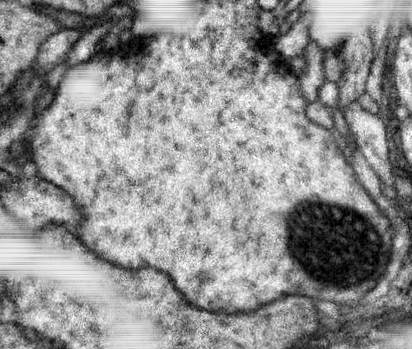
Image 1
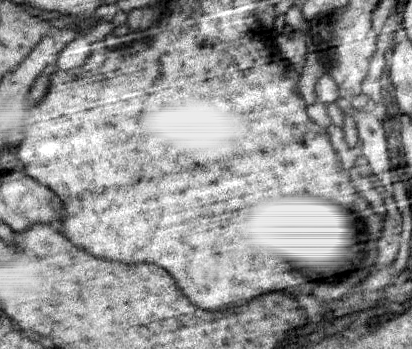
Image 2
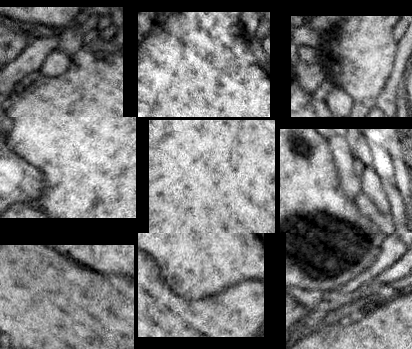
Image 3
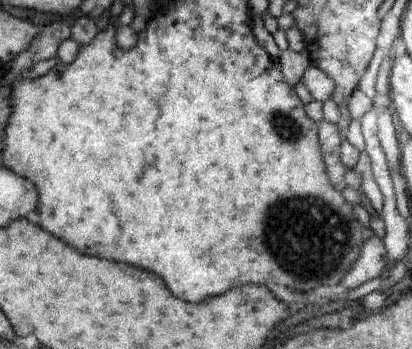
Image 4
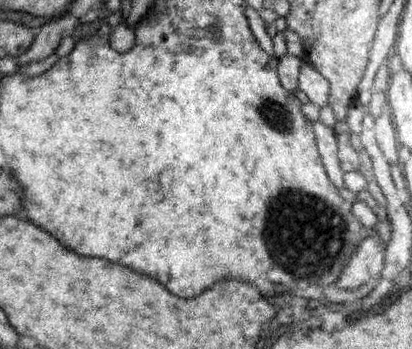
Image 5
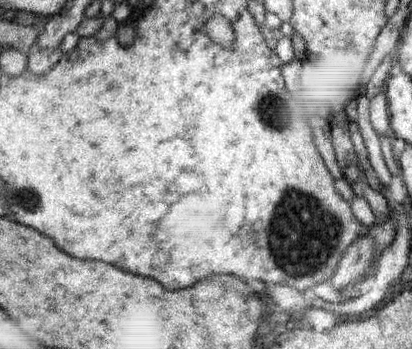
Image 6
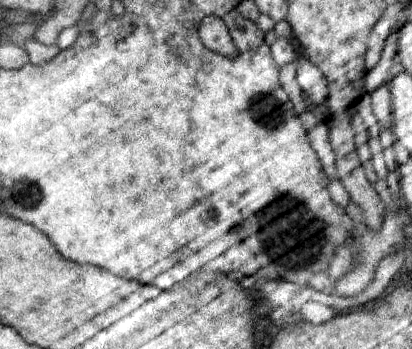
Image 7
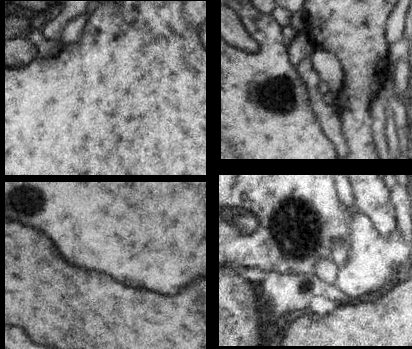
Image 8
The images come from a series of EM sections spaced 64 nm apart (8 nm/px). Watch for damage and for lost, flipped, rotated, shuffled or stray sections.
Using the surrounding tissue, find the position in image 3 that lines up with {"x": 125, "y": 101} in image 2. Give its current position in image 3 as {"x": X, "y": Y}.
{"x": 117, "y": 107}

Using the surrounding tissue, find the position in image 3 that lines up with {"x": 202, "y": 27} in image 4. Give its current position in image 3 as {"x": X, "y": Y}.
{"x": 195, "y": 38}

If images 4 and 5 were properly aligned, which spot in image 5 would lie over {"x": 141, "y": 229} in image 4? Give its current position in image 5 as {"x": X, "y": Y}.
{"x": 141, "y": 228}

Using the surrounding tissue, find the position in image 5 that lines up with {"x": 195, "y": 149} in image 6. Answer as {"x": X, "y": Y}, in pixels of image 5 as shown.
{"x": 193, "y": 141}

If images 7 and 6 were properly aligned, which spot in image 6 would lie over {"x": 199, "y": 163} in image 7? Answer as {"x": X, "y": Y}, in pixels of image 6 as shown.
{"x": 205, "y": 165}

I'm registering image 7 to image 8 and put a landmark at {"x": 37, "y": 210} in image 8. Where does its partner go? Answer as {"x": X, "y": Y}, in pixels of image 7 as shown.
{"x": 34, "y": 204}

